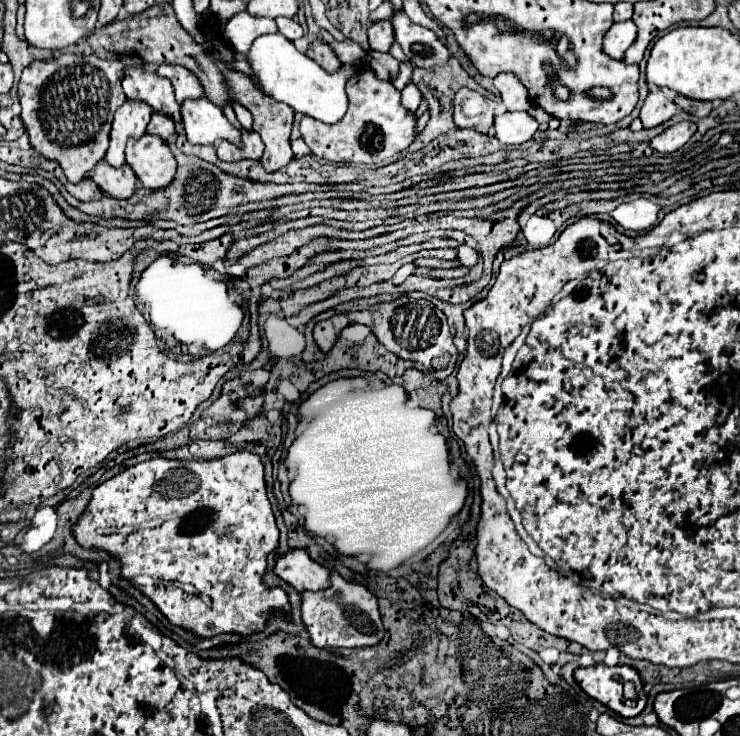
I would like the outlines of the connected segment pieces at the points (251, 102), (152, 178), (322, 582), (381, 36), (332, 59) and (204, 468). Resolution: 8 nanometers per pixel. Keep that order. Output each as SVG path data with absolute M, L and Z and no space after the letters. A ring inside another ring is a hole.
M216 61L216 65L224 71L224 75L228 77L228 87L232 89L232 97L236 97L236 101L240 105L244 105L252 117L254 117L254 131L262 137L264 145L266 145L266 151L262 155L262 167L268 171L268 173L274 173L282 167L288 165L288 161L292 161L292 147L290 147L290 133L292 133L292 123L294 123L294 111L284 105L284 103L278 103L278 101L272 101L272 97L264 97L264 93L260 89L254 87L254 83L238 73L238 71L230 71L226 67L226 61Z
M156 135L130 139L126 145L126 163L132 167L144 189L166 189L176 175L176 159L170 147Z
M302 549L288 551L288 555L276 559L274 573L290 583L298 593L328 589L330 571L314 563Z
M390 21L372 23L368 27L368 41L370 41L370 49L372 51L388 53L390 47L392 47L392 43L394 43L394 29L392 29Z
M316 39L314 43L310 43L310 49L306 51L306 55L310 53L310 59L314 59L322 69L326 69L328 73L336 73L342 65L338 61L338 57L334 55L334 51L330 49L328 43L324 43L322 39Z
M240 451L240 453L234 453L234 455L228 455L224 459L212 459L212 461L172 461L172 459L164 459L164 457L156 457L156 459L150 459L150 461L144 461L144 463L138 463L134 467L128 467L124 469L122 473L114 475L112 479L104 481L102 485L98 485L94 491L92 491L92 499L90 503L86 505L84 513L80 515L80 519L72 525L72 535L74 539L80 543L80 547L84 549L102 549L106 551L108 555L112 557L118 557L120 559L120 567L122 567L122 573L120 577L126 579L126 581L132 581L136 577L150 577L150 579L158 579L158 581L168 581L168 583L190 583L198 589L198 597L188 597L188 607L176 607L172 605L168 611L162 611L166 615L166 619L176 625L176 627L182 627L186 631L190 631L194 637L202 637L202 639L210 639L214 635L220 635L220 633L236 633L236 635L252 635L252 633L260 633L264 631L268 619L278 613L278 611L284 611L288 615L288 621L290 621L290 601L288 601L288 595L282 587L278 585L266 585L264 583L264 573L268 571L268 555L272 551L278 549L278 537L280 537L280 531L276 527L276 521L274 521L274 513L272 513L272 507L270 507L270 501L268 501L268 495L266 495L266 481L264 481L264 463L258 455L254 453L248 453L248 451ZM202 595L210 597L210 601L204 601Z

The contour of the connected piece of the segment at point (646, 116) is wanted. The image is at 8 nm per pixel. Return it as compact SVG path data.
M650 91L640 109L640 121L642 121L644 129L652 129L652 127L658 127L660 123L668 121L670 117L674 117L676 111L678 111L678 107L672 101L668 101L662 91Z

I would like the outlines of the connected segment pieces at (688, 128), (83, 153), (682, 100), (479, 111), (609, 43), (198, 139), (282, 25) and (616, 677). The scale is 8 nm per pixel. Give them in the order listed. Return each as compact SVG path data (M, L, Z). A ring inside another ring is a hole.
M682 121L682 123L676 123L674 127L666 129L662 135L654 137L650 141L650 147L658 153L674 153L680 147L684 147L694 133L696 133L696 125L690 121Z
M68 53L50 61L34 61L22 71L18 83L18 97L22 105L20 117L30 137L30 145L42 157L56 161L70 183L80 183L86 177L86 173L92 171L96 163L106 155L114 113L126 101L124 91L120 89L120 77L124 77L124 65L120 65L120 61L100 59L94 53L92 55Z
M676 95L674 103L682 111L686 111L690 115L696 115L696 117L706 117L712 111L712 103L710 101L694 101L694 99L688 99L688 97L682 97L682 95Z
M460 89L454 97L454 123L458 129L476 129L488 133L494 123L496 103L476 91Z
M624 21L624 23L614 23L608 33L604 35L604 53L612 59L622 59L626 49L634 43L636 37L636 25L632 21Z
M206 97L182 103L182 123L192 145L216 145L226 139L242 147L240 131L224 117L222 109L212 105Z
M278 17L278 19L276 19L276 23L278 23L278 31L280 31L286 39L290 39L290 41L298 41L298 39L302 39L302 37L304 37L302 27L300 27L300 23L298 23L296 19Z
M604 663L592 665L592 667L578 667L574 671L574 677L578 685L596 701L618 713L620 717L636 717L642 713L646 707L646 693L644 693L644 683L638 675L636 669L626 667L626 665L616 665L608 667ZM626 681L632 681L638 689L638 699L636 701L624 701L622 699L622 687Z

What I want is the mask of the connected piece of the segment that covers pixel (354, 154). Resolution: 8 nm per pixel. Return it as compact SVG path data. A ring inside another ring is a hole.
M362 69L348 81L346 93L350 107L340 123L326 125L314 121L312 117L302 119L302 139L310 147L312 155L330 163L382 165L408 149L408 145L416 139L416 115L406 113L406 109L400 105L400 91L396 91L392 83L376 79L370 69Z

